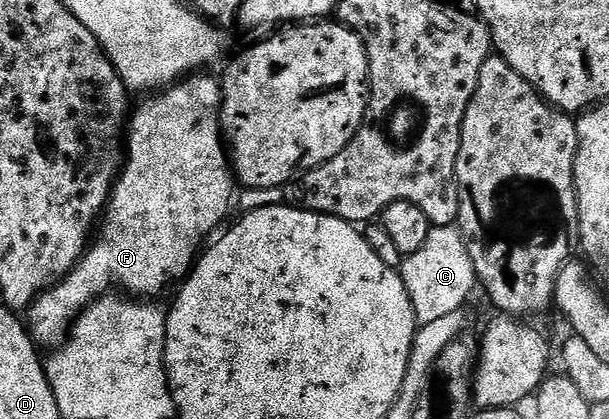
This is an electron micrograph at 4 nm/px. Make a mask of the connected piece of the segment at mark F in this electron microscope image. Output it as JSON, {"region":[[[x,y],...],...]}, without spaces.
{"region":[[[194,73],[171,87],[142,98],[145,100],[138,105],[137,112],[135,107],[128,116],[123,166],[113,190],[109,192],[95,241],[88,244],[85,254],[68,275],[58,279],[53,286],[46,287],[44,293],[27,308],[29,336],[38,348],[60,347],[78,315],[89,304],[114,289],[129,297],[157,297],[153,295],[159,294],[172,279],[184,280],[193,270],[203,244],[210,238],[208,235],[228,217],[229,206],[233,203],[235,176],[223,148],[221,84],[216,78],[205,74],[209,73]]]}

